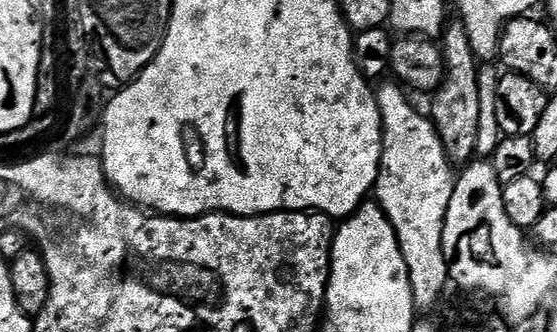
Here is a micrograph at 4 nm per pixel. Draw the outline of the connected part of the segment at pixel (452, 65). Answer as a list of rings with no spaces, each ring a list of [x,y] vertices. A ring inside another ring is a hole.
[[[451,21],[444,26],[441,50],[443,84],[430,96],[429,118],[435,124],[436,133],[441,137],[441,145],[445,149],[447,159],[453,165],[466,165],[476,158],[479,126],[483,123],[483,95],[479,92],[481,63],[475,58],[473,45],[469,45],[469,33],[465,33],[465,25],[461,21]]]

